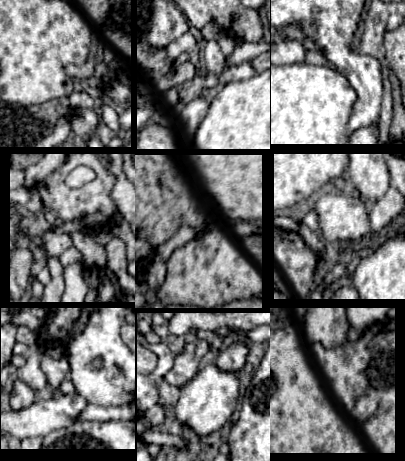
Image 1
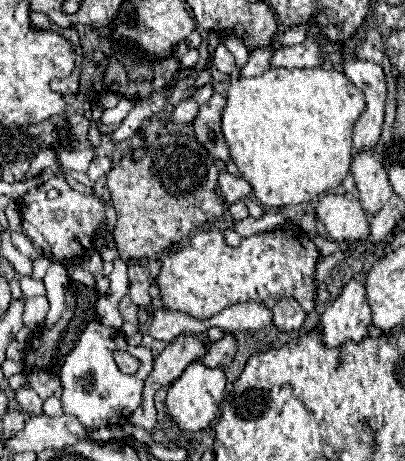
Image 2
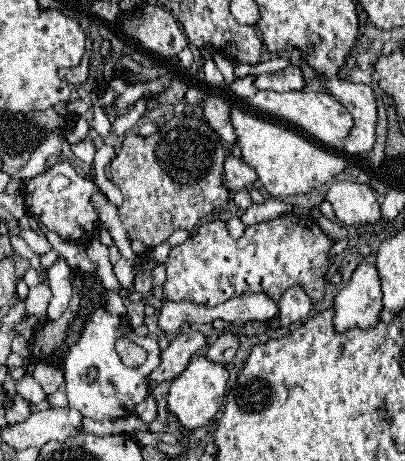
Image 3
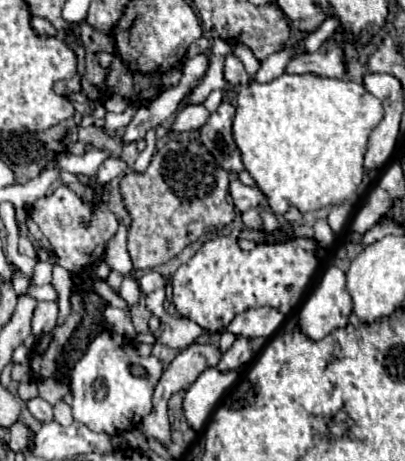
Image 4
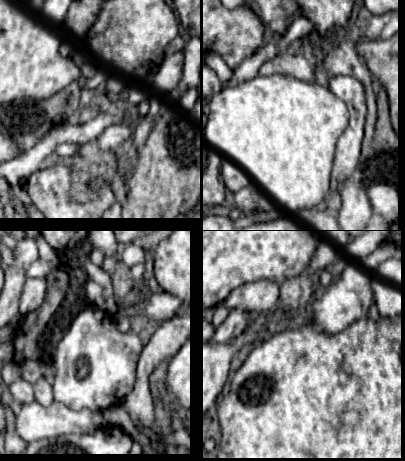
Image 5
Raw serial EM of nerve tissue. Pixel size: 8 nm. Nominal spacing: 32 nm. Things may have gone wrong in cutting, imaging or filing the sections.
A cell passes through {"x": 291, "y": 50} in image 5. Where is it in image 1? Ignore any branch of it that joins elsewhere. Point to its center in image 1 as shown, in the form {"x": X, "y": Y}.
{"x": 291, "y": 52}

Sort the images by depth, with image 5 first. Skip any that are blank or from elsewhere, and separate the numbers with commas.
5, 4, 2, 3, 1

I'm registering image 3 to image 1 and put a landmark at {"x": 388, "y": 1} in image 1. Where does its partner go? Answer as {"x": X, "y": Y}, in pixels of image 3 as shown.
{"x": 381, "y": 29}

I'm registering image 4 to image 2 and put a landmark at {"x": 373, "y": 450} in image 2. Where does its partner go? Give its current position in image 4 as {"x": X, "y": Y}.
{"x": 366, "y": 446}

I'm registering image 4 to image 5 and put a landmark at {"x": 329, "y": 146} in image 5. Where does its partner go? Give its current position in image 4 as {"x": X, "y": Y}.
{"x": 361, "y": 140}

